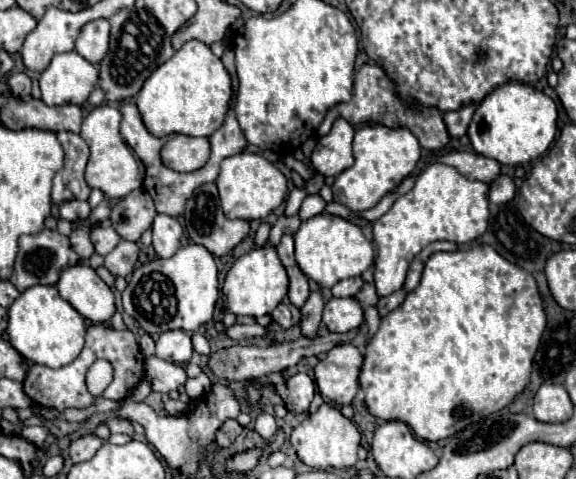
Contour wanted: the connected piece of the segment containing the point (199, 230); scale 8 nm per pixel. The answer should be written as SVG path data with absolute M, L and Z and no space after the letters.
M204 184L200 186L186 202L186 212L184 212L184 224L186 224L186 234L194 244L204 246L208 252L214 256L226 256L230 254L246 236L250 230L250 224L246 220L228 220L222 214L220 200L218 200L218 190L216 184Z

